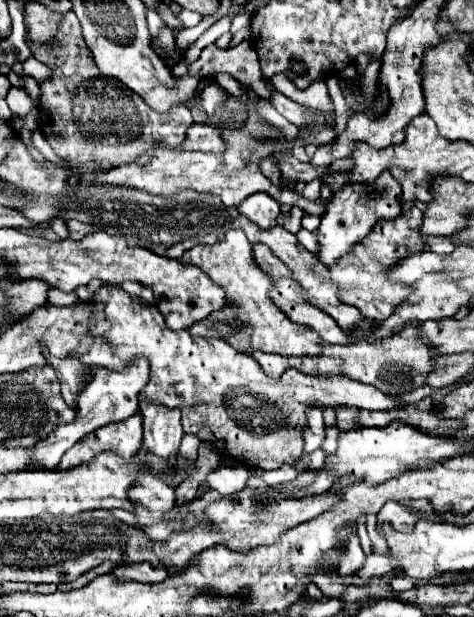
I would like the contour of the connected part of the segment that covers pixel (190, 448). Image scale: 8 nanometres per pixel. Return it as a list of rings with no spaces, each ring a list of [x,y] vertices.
[[[184,435],[178,453],[184,453],[184,457],[188,457],[188,459],[192,457],[194,459],[198,455],[198,445],[200,445],[200,441],[194,435]]]

